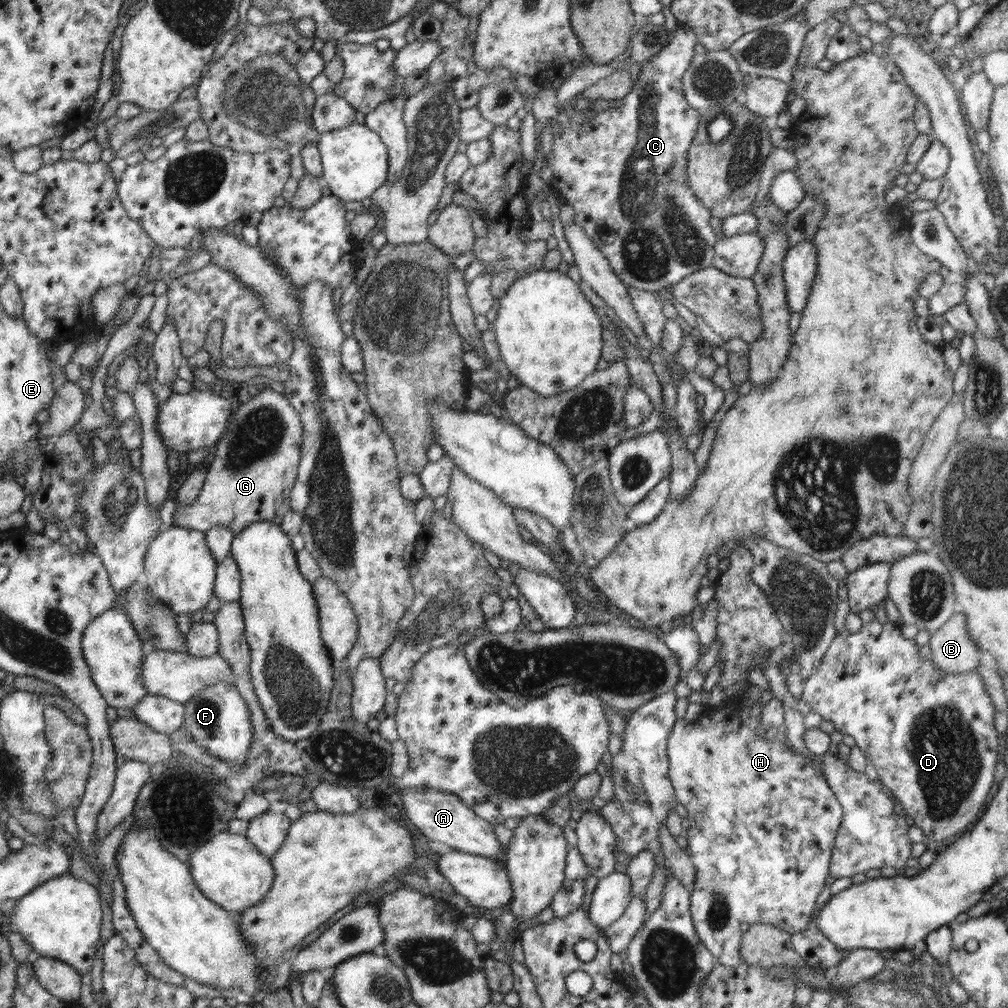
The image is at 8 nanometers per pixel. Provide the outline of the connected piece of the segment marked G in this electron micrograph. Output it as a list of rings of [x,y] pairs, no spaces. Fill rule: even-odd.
[[[267,386],[252,397],[243,396],[242,404],[231,414],[228,429],[214,444],[208,470],[199,497],[189,505],[176,504],[173,526],[206,532],[213,526],[227,526],[239,533],[254,522],[274,522],[280,524],[284,515],[291,509],[291,492],[297,479],[301,457],[303,426],[300,415],[282,393]]]

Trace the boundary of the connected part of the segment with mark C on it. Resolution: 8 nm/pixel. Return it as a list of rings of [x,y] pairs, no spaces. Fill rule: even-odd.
[[[679,25],[679,26],[678,26],[678,28],[677,28],[677,29],[676,29],[676,31],[674,31],[674,32],[673,32],[673,34],[671,34],[671,35],[668,35],[668,37],[667,37],[667,41],[666,41],[666,44],[665,44],[665,45],[664,45],[664,46],[663,46],[663,47],[662,47],[662,50],[659,50],[659,51],[658,51],[658,52],[657,52],[657,53],[656,53],[656,54],[653,54],[653,55],[652,55],[652,56],[651,56],[651,57],[650,57],[650,58],[649,58],[649,59],[648,59],[648,62],[644,62],[644,64],[642,64],[642,65],[641,65],[641,67],[642,67],[642,72],[640,72],[640,74],[638,74],[638,80],[636,80],[636,84],[634,84],[634,86],[633,86],[633,88],[632,88],[632,90],[630,90],[630,94],[626,94],[626,96],[624,96],[624,98],[622,98],[622,99],[621,99],[621,100],[620,100],[620,101],[621,101],[621,102],[622,102],[622,106],[610,106],[610,108],[606,108],[606,110],[602,110],[602,112],[596,112],[596,114],[594,114],[594,116],[592,116],[592,118],[590,118],[590,116],[586,116],[586,113],[587,113],[587,112],[586,112],[586,111],[585,111],[585,112],[576,112],[576,111],[575,111],[575,113],[574,113],[574,115],[573,115],[573,116],[572,116],[572,118],[571,118],[571,117],[570,117],[570,116],[568,116],[568,115],[567,115],[567,113],[568,113],[568,112],[567,112],[567,111],[568,111],[568,110],[567,110],[567,109],[564,109],[564,110],[560,110],[560,111],[559,111],[559,112],[558,112],[558,115],[556,115],[556,117],[554,117],[554,119],[551,119],[551,120],[549,120],[549,122],[548,122],[548,125],[546,125],[546,127],[544,127],[544,129],[542,129],[542,131],[538,131],[538,133],[536,133],[536,139],[535,139],[535,142],[536,142],[536,151],[540,151],[540,152],[541,152],[541,153],[542,153],[542,154],[543,154],[543,157],[544,157],[544,158],[545,158],[545,157],[546,157],[546,156],[548,156],[548,166],[549,166],[549,167],[547,167],[547,168],[546,168],[546,169],[547,169],[547,170],[552,170],[552,171],[553,171],[553,175],[552,175],[552,176],[553,176],[553,179],[552,179],[552,191],[553,191],[553,193],[554,193],[554,194],[555,194],[555,195],[557,195],[557,196],[559,196],[559,198],[560,198],[560,199],[561,199],[561,198],[564,198],[564,199],[566,199],[566,202],[567,202],[567,203],[568,203],[568,205],[570,205],[570,206],[571,206],[571,207],[572,207],[572,210],[573,210],[573,217],[572,217],[572,218],[573,218],[573,219],[574,219],[574,220],[573,220],[573,222],[574,222],[574,223],[576,223],[576,224],[577,224],[577,225],[578,225],[578,226],[581,226],[581,229],[582,229],[582,230],[584,230],[584,232],[585,232],[585,233],[586,233],[586,234],[587,234],[587,235],[588,235],[588,236],[589,236],[589,237],[590,237],[590,238],[591,238],[591,239],[592,239],[592,242],[593,242],[593,243],[594,243],[594,244],[595,244],[595,245],[596,245],[596,246],[597,246],[597,247],[598,247],[598,250],[600,250],[600,252],[601,252],[601,253],[602,253],[602,254],[603,254],[603,255],[604,255],[604,256],[605,256],[605,257],[606,257],[606,258],[607,258],[607,259],[608,259],[608,260],[609,260],[609,265],[610,265],[610,266],[611,266],[611,267],[612,267],[612,270],[613,270],[613,271],[614,271],[614,274],[616,274],[616,276],[617,276],[617,277],[618,277],[618,278],[619,278],[619,279],[620,279],[620,280],[621,280],[621,281],[622,281],[622,282],[623,282],[623,283],[624,283],[624,284],[625,284],[625,285],[626,285],[626,286],[631,286],[631,287],[634,287],[634,288],[637,288],[637,289],[640,289],[640,290],[647,290],[647,291],[648,291],[648,292],[651,292],[651,293],[653,293],[653,294],[657,294],[657,293],[658,293],[658,292],[659,292],[659,291],[660,291],[660,292],[663,292],[663,290],[664,290],[664,288],[668,288],[668,287],[669,287],[669,286],[670,286],[670,285],[673,285],[673,284],[676,284],[676,283],[679,283],[679,282],[680,282],[680,281],[681,281],[681,280],[682,280],[682,279],[683,279],[683,278],[684,278],[684,277],[687,277],[687,276],[688,276],[688,275],[691,275],[691,274],[692,274],[692,273],[693,273],[693,272],[696,272],[696,271],[699,271],[699,270],[700,270],[700,269],[701,269],[701,268],[706,268],[706,267],[707,267],[707,266],[713,266],[713,258],[714,258],[714,245],[715,245],[715,244],[716,244],[716,241],[717,241],[717,239],[718,239],[718,238],[717,238],[717,236],[716,236],[716,233],[714,233],[714,228],[712,228],[712,226],[711,226],[711,225],[710,225],[710,218],[711,218],[711,212],[710,212],[710,211],[708,211],[708,209],[706,209],[706,207],[704,207],[704,206],[703,206],[703,205],[702,205],[702,202],[700,202],[700,201],[699,201],[699,200],[698,200],[698,198],[697,198],[697,196],[696,196],[696,195],[695,195],[695,194],[694,194],[694,193],[693,193],[693,192],[692,192],[692,189],[691,189],[691,188],[690,188],[690,187],[689,187],[689,186],[688,186],[688,177],[687,177],[687,172],[686,172],[686,167],[687,167],[687,154],[688,154],[688,148],[690,148],[690,144],[692,144],[692,140],[694,140],[694,138],[696,138],[696,130],[698,130],[698,123],[699,123],[699,120],[700,120],[700,112],[698,112],[698,111],[696,111],[696,110],[694,110],[694,108],[692,108],[692,106],[690,106],[690,104],[688,104],[688,102],[687,102],[687,101],[686,101],[686,98],[685,98],[685,97],[684,97],[684,94],[683,94],[683,91],[682,91],[682,78],[683,78],[683,75],[684,75],[684,74],[685,74],[685,73],[686,73],[686,71],[688,71],[688,67],[690,67],[690,63],[692,63],[692,59],[693,59],[693,58],[694,58],[694,55],[695,55],[695,53],[694,53],[694,47],[695,47],[695,46],[696,46],[696,44],[697,44],[697,38],[696,38],[696,37],[695,37],[695,34],[694,34],[694,32],[692,32],[692,29],[691,29],[691,28],[690,28],[690,27],[689,27],[689,26],[684,26],[684,25],[681,25],[681,26],[680,26],[680,25]],[[554,123],[556,123],[556,124],[559,124],[559,130],[560,130],[560,136],[558,136],[558,135],[557,135],[557,134],[556,134],[556,133],[553,133],[553,131],[552,131],[552,124],[554,124]]]

